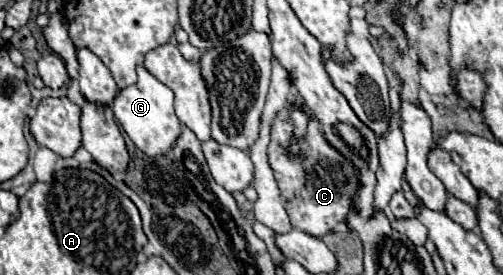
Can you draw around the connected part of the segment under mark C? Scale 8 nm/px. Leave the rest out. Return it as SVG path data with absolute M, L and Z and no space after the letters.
M289 107L281 109L273 123L271 145L269 145L269 165L275 173L281 195L285 199L285 209L291 217L291 225L309 235L323 237L337 223L347 219L351 197L359 191L357 187L359 175L355 167L351 167L351 163L327 143L325 135L319 129L319 121L313 117L309 123L307 139L303 139L303 159L289 159L287 135L291 135L291 123L287 123L287 111Z

